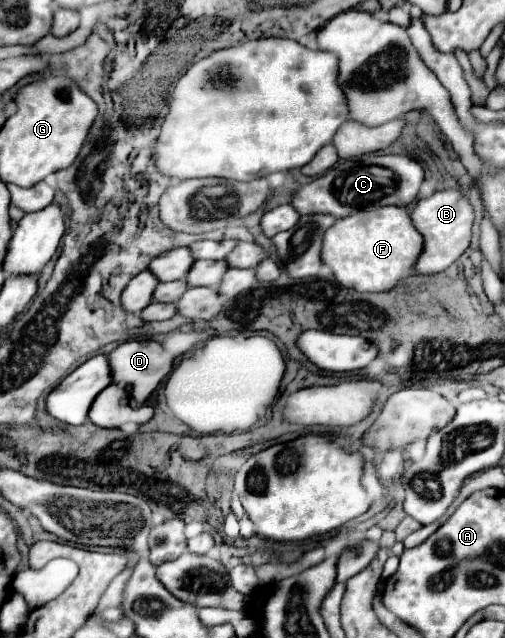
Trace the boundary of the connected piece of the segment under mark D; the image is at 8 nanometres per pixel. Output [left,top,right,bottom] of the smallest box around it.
[110,341,172,403]

